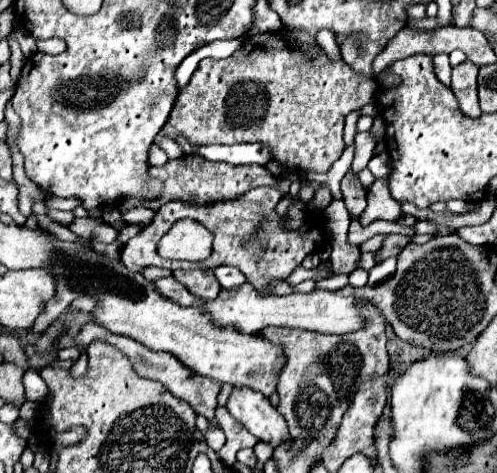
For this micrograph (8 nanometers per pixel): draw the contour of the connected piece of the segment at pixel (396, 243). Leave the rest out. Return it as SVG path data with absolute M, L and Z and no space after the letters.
M389 234L387 240L385 240L385 244L383 244L383 248L377 252L379 262L385 260L385 258L389 258L389 256L399 254L407 244L409 244L409 238L405 238L405 236L397 236L397 234Z

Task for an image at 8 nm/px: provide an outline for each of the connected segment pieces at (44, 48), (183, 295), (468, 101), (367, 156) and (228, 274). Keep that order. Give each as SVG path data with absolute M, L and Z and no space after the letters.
M47 38L47 40L37 40L37 48L45 54L58 55L65 51L66 43L61 38Z
M161 278L155 284L157 284L157 290L163 296L169 296L173 302L177 302L181 306L193 306L195 304L195 296L175 278Z
M464 62L451 70L451 88L455 98L459 100L459 108L467 116L481 116L479 100L477 100L477 70L479 66Z
M357 132L357 136L355 136L355 158L353 158L353 166L351 166L355 170L355 174L369 164L369 160L373 158L375 144L377 144L377 140L373 138L371 132Z
M227 264L215 268L215 278L219 280L221 288L235 288L245 282L245 276L239 272L239 268L227 266Z

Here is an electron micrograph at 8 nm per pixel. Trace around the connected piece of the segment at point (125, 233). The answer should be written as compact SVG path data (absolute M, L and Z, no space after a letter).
M125 224L121 230L119 230L119 236L117 236L117 242L121 242L121 244L125 244L129 238L133 238L133 236L137 236L139 232L143 230L143 226L139 228L139 224Z

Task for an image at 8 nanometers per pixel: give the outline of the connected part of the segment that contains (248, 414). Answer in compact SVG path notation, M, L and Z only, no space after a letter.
M233 388L227 410L261 442L277 448L291 442L291 434L285 418L269 404L269 400L251 388Z

